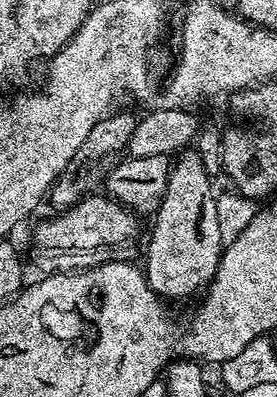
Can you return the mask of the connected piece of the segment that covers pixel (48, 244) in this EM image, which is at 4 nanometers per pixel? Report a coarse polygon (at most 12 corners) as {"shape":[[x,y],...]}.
{"shape":[[84,195],[34,229],[39,250],[135,240],[139,214]]}

